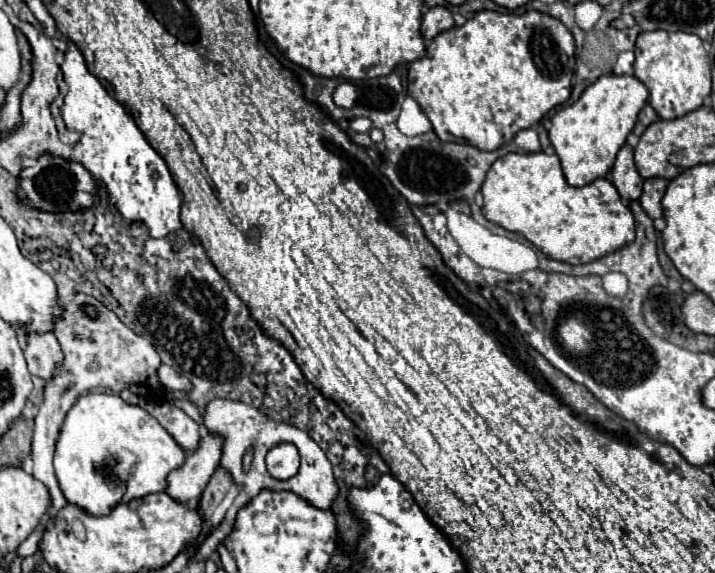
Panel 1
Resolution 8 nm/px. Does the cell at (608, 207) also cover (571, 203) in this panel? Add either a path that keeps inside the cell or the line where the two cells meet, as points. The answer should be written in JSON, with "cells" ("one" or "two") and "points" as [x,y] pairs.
{"cells":"one","points":[[590,210]]}

